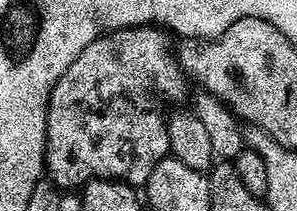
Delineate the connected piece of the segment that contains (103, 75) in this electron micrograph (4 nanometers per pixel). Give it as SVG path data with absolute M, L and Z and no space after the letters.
M140 25L133 29L116 29L109 35L87 41L71 56L74 58L59 75L58 82L49 86L44 173L59 190L74 191L90 181L125 181L135 187L145 186L148 175L152 175L152 167L170 153L166 117L158 110L154 96L159 93L174 101L185 91L186 81L165 36L161 28Z

